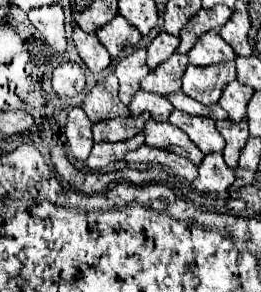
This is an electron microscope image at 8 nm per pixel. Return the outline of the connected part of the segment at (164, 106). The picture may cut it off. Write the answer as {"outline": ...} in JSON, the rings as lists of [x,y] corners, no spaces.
{"outline":[[[138,91],[134,97],[134,109],[138,113],[148,111],[150,117],[154,121],[168,121],[168,115],[172,113],[174,107],[170,107],[170,103],[162,97],[162,95],[154,95],[154,93],[146,93],[146,91]]]}

